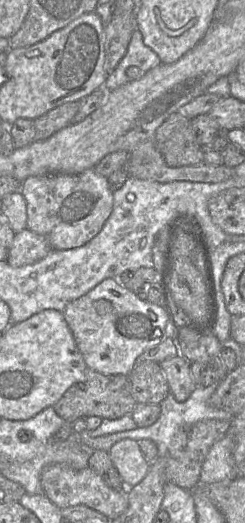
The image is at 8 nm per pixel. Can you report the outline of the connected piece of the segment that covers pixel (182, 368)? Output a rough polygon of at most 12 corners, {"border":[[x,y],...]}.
{"border":[[178,354],[160,365],[174,398],[196,388],[190,363]]}

